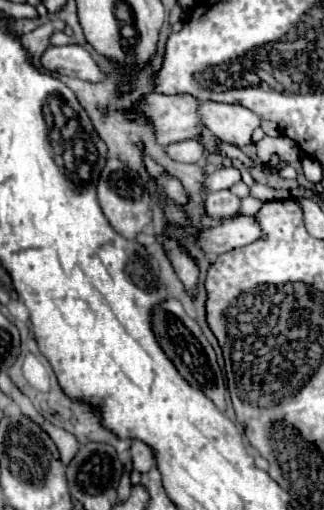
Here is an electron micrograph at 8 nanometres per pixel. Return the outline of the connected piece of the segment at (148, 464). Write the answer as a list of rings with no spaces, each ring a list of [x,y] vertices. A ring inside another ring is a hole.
[[[133,441],[131,459],[133,459],[133,469],[139,471],[141,475],[147,473],[155,465],[155,459],[153,459],[151,449],[145,443],[141,443],[141,441]]]

